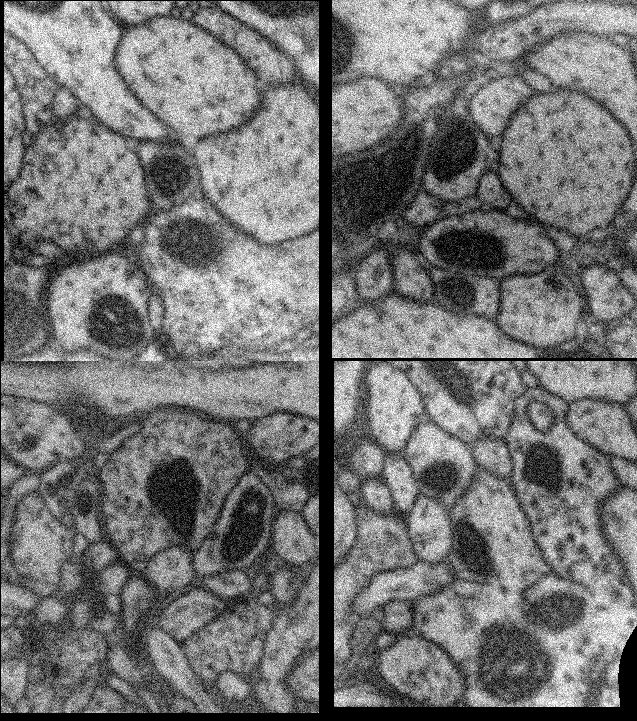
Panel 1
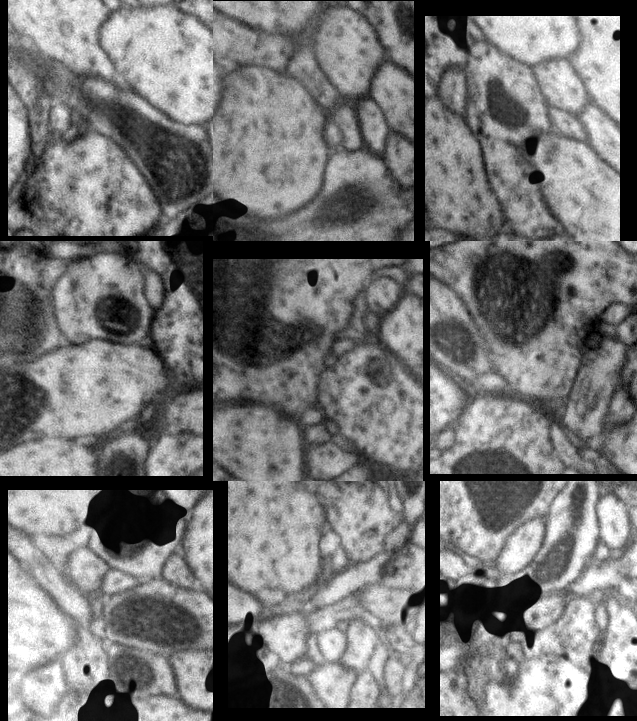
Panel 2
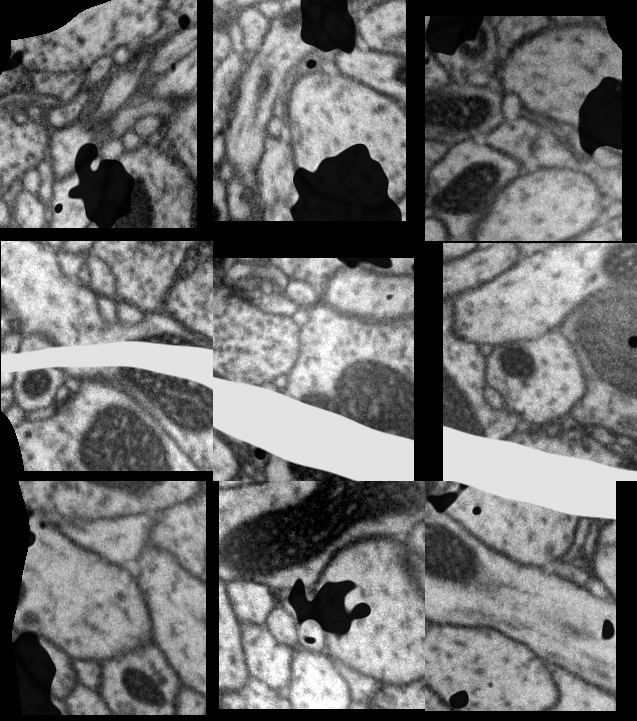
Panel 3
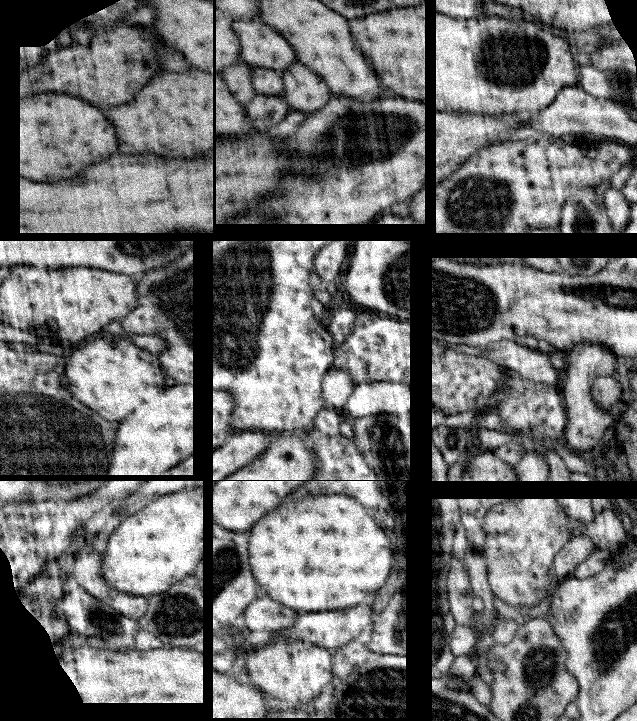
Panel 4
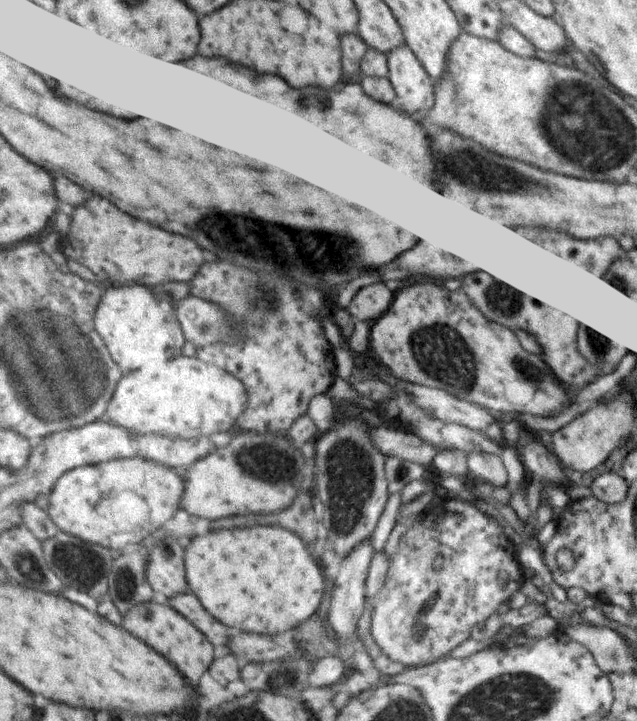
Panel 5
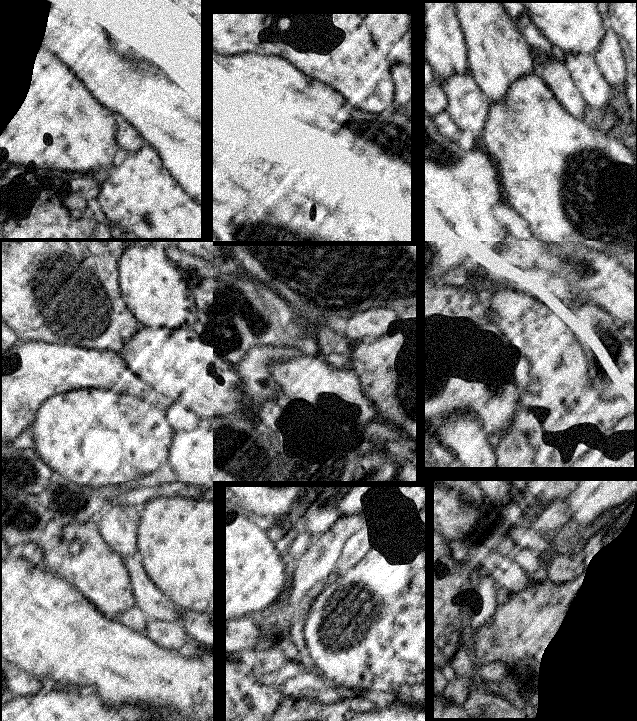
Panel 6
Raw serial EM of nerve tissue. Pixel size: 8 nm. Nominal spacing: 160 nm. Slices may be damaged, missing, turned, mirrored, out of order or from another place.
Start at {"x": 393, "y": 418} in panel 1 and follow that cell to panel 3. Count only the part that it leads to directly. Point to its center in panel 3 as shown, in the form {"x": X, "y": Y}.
{"x": 321, "y": 696}

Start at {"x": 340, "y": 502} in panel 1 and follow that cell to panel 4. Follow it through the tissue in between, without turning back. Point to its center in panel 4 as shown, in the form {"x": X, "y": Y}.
{"x": 187, "y": 114}

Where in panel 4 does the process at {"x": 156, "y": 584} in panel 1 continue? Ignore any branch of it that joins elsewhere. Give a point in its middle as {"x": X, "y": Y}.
{"x": 586, "y": 421}

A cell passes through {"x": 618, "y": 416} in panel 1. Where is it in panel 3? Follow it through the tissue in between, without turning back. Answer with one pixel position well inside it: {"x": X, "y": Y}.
{"x": 88, "y": 707}

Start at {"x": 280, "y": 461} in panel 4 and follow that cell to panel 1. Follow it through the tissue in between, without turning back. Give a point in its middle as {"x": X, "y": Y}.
{"x": 490, "y": 108}

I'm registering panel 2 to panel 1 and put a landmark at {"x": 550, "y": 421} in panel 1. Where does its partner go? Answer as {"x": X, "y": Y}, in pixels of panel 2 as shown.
{"x": 518, "y": 90}

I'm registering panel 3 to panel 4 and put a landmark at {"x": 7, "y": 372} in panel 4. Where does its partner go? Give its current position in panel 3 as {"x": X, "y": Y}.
{"x": 623, "y": 413}

